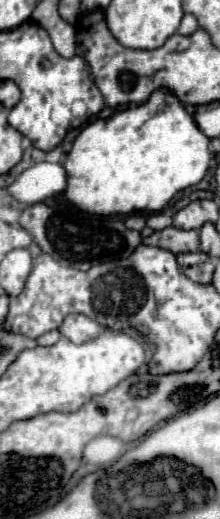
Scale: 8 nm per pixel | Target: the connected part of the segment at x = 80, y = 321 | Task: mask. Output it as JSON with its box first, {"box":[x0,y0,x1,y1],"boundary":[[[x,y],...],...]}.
{"box":[58,314,106,344],"boundary":[[[70,314],[64,318],[62,326],[58,328],[60,334],[64,338],[68,338],[70,342],[74,344],[82,344],[82,342],[88,342],[92,338],[96,338],[98,334],[102,334],[106,328],[100,326],[98,322],[92,322],[88,316],[84,314]]]}

